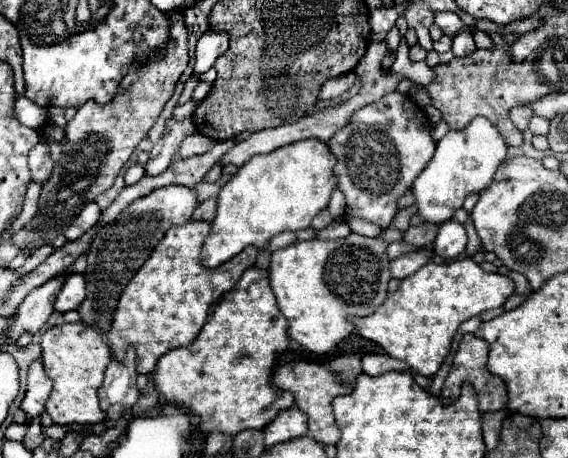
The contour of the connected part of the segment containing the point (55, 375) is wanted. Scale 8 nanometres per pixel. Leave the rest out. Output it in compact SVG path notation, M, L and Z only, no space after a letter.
M61 324L49 328L41 336L41 362L45 374L53 382L53 390L45 404L47 412L51 414L55 424L97 424L105 420L105 412L99 408L97 390L103 382L103 372L111 362L109 346L105 344L103 336L89 328L87 324Z

